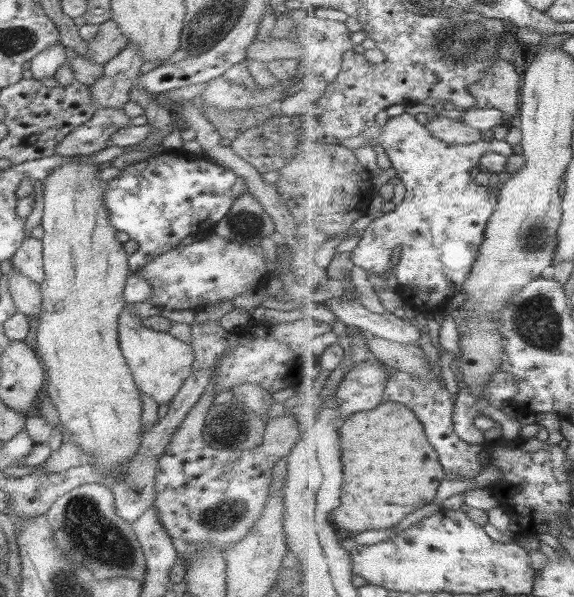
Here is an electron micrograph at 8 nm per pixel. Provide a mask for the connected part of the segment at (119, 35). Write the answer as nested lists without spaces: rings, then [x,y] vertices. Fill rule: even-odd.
[[[112,21],[98,24],[98,31],[92,40],[87,42],[87,57],[91,62],[105,64],[114,57],[129,41]]]

